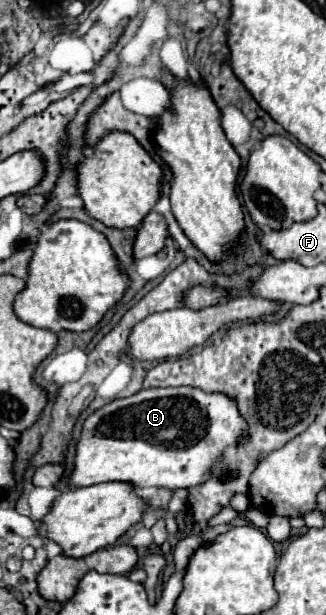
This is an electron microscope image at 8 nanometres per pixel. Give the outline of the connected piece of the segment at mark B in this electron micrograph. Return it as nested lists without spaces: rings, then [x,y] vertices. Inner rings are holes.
[[[190,386],[140,390],[130,398],[112,400],[86,418],[76,444],[70,486],[82,488],[102,482],[128,482],[134,488],[160,486],[168,490],[198,486],[204,478],[208,478],[208,470],[222,450],[232,442],[238,442],[244,434],[244,418],[240,418],[236,404],[224,394],[204,394],[202,390]]]

